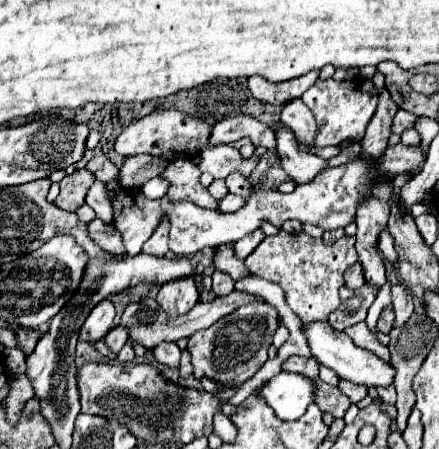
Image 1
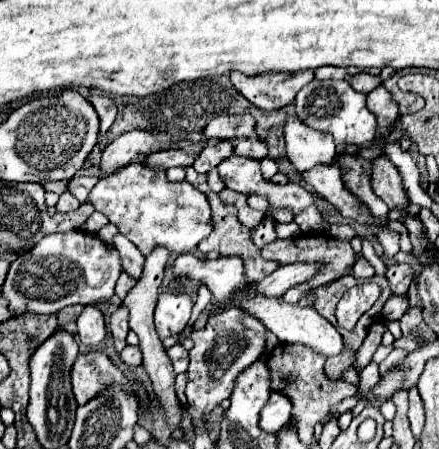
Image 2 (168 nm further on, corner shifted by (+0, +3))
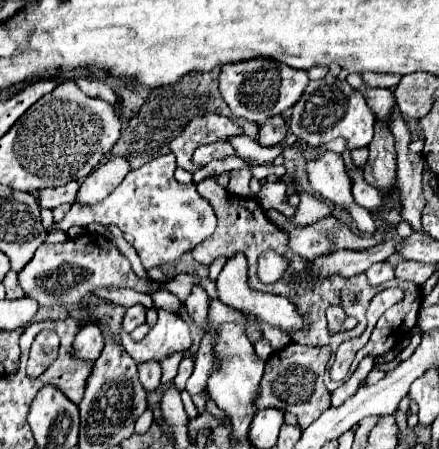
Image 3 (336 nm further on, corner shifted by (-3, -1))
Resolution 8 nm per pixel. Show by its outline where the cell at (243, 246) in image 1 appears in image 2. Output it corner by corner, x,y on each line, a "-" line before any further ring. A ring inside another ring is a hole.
265,216
261,220
261,224
257,224
253,228
253,244
263,248
267,242
273,242
275,238
277,238
277,234
275,234
275,220
271,216

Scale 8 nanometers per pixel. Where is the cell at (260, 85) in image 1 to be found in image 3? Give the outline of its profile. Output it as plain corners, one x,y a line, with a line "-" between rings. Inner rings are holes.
268,58
244,60
240,64
226,64
224,68
220,68
218,78
220,94
228,104
228,108
232,110
232,114
256,124
264,124
264,120
292,108
300,100
306,86
308,86
308,74
304,70
288,68
286,64

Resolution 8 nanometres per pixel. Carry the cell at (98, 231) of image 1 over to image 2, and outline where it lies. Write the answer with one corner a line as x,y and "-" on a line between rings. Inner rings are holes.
117,234
113,238
113,246
117,248
119,256
121,256
121,262
123,262
123,270
133,276
133,278
139,278
141,276
141,268
143,268
143,254
121,234

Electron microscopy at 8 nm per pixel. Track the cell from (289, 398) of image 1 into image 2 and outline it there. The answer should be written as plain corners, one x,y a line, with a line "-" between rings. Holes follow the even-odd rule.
271,392
271,398
261,412
261,428
265,432
281,430
291,418
291,408
293,408
293,404
285,394

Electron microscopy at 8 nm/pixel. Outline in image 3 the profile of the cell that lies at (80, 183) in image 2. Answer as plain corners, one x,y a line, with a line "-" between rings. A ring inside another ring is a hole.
70,182
60,188
42,188
38,190
38,204
40,208
56,208
60,204
72,204
78,192
78,182

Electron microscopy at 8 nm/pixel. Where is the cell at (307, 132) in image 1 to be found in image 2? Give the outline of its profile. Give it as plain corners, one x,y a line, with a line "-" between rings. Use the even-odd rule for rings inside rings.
287,114
283,136
287,144
287,158
299,172
309,170
315,164
333,162
333,136
329,136
329,132
313,132
313,128
297,120
297,114

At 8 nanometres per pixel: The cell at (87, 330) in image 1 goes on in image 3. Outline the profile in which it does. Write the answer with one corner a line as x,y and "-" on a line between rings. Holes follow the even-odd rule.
94,324
80,328
80,332
74,338
72,344
72,356
76,356
78,360
90,360
96,362
96,356
100,356
104,348
104,336
102,330

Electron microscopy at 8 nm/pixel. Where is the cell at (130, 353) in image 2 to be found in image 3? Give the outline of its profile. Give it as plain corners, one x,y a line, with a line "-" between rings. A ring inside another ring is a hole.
144,362
138,364
138,374
140,374
140,382
144,386
144,390
154,392
160,386
160,364
156,362

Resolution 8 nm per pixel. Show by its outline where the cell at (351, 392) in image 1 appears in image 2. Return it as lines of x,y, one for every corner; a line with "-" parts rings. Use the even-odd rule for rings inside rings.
369,362
361,372
359,372
359,386
357,392
359,394
367,394
371,392
371,388
375,388
375,384
379,382
379,370
375,362

